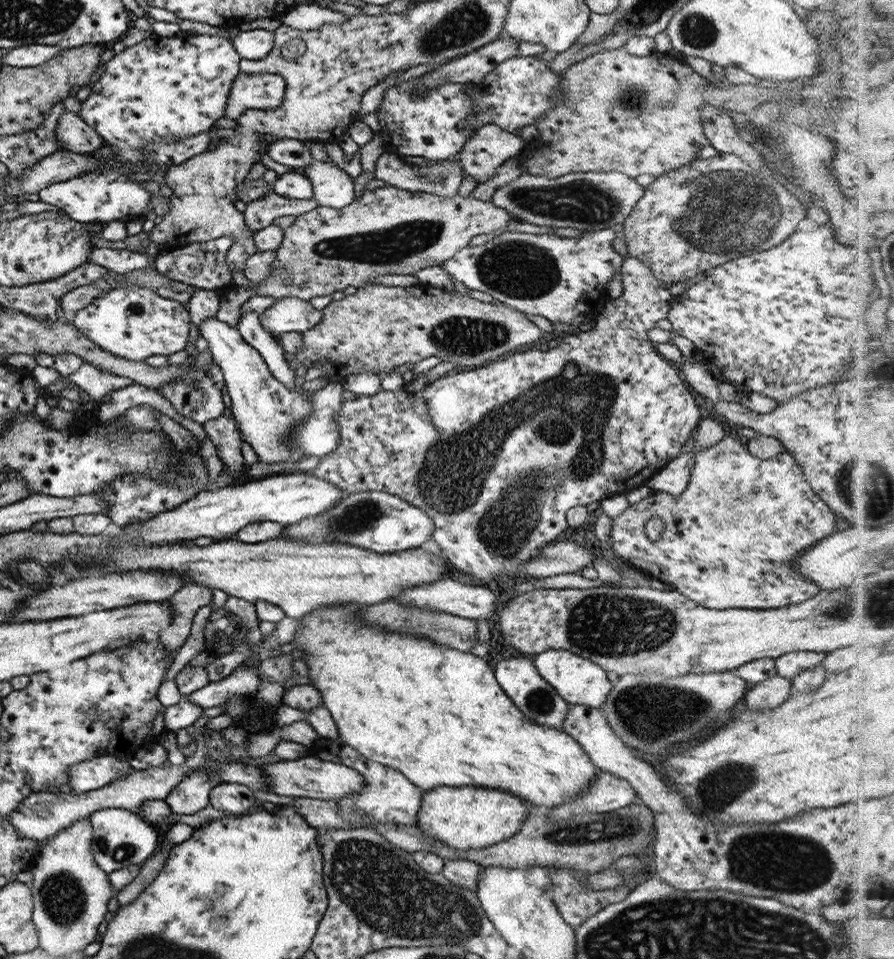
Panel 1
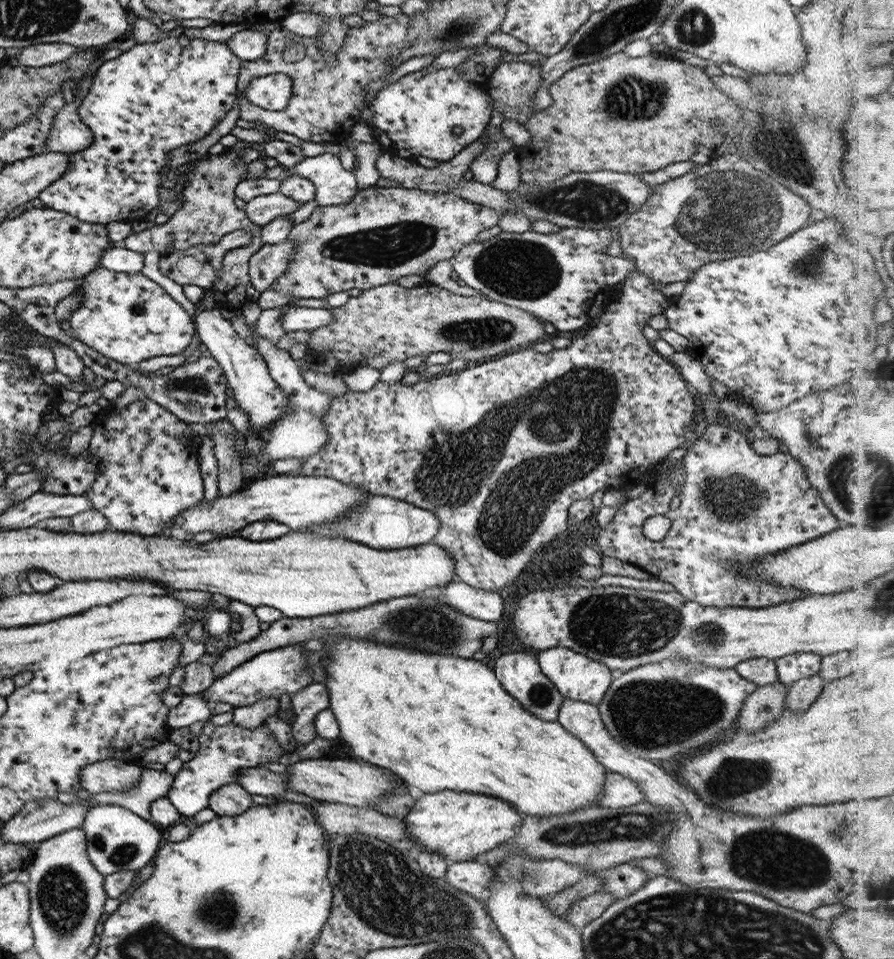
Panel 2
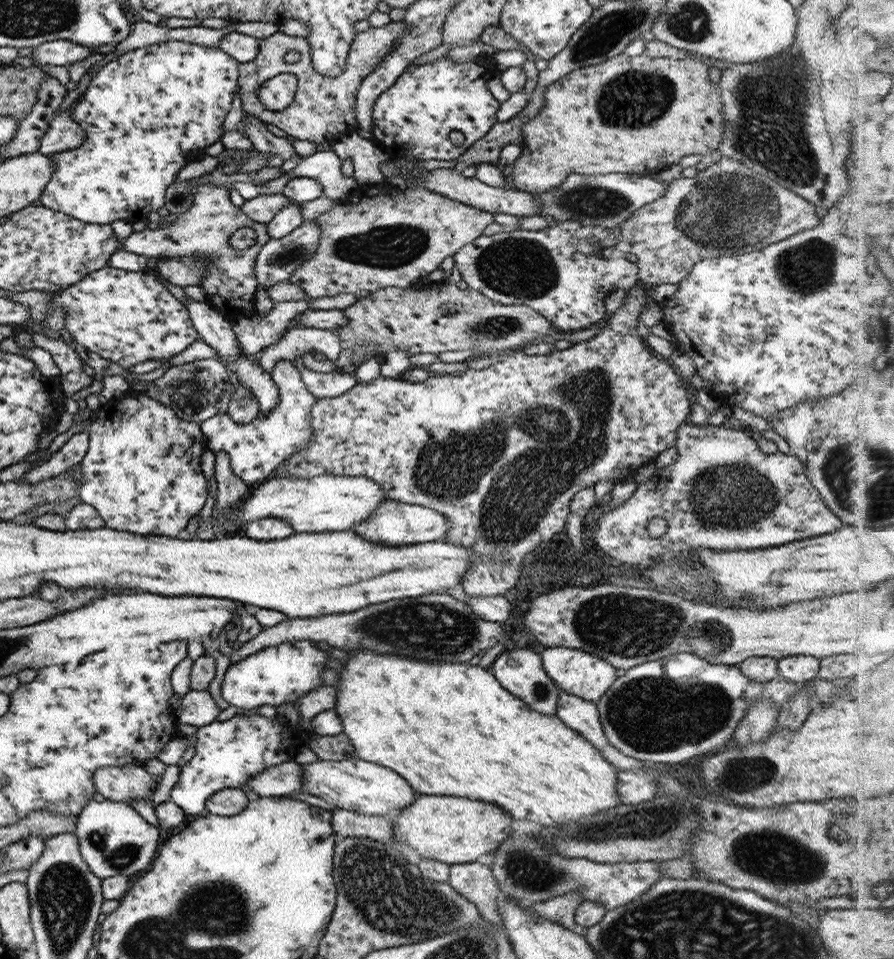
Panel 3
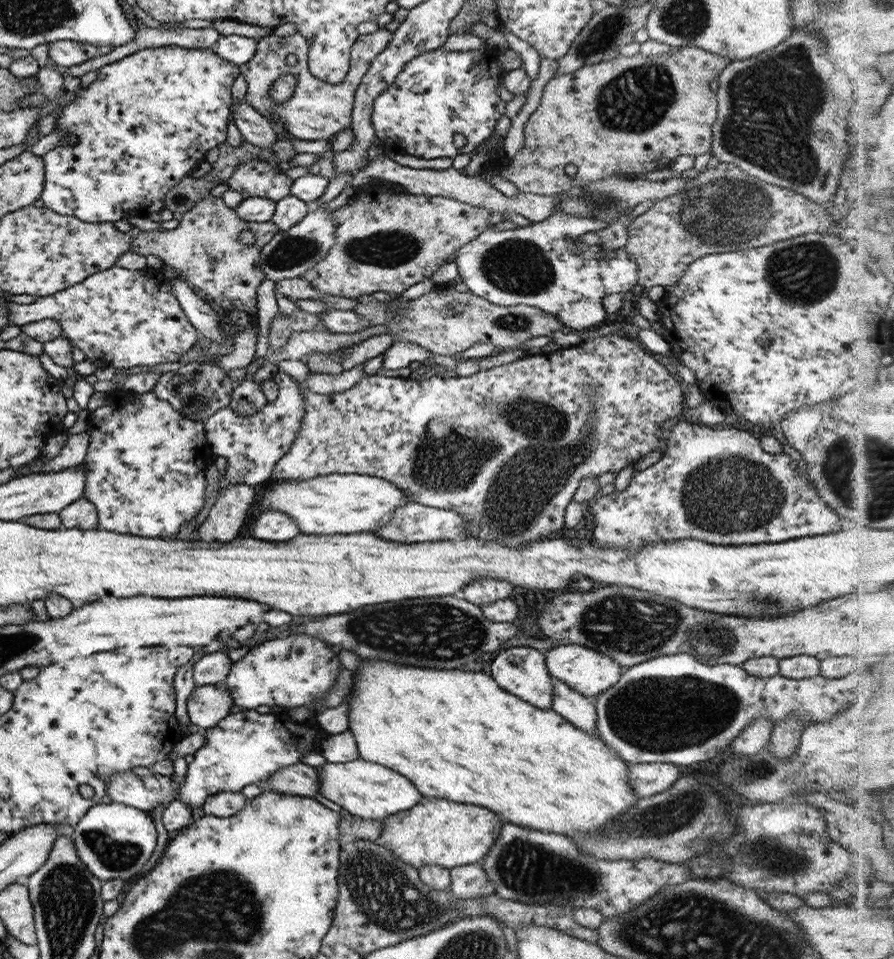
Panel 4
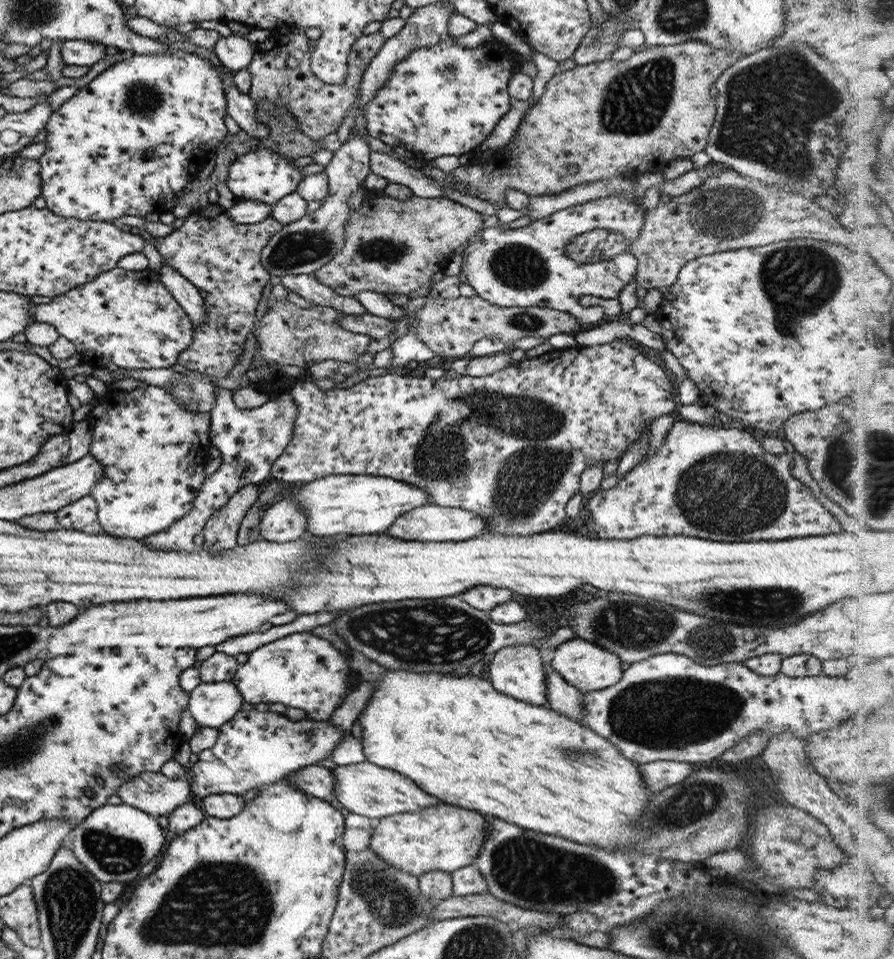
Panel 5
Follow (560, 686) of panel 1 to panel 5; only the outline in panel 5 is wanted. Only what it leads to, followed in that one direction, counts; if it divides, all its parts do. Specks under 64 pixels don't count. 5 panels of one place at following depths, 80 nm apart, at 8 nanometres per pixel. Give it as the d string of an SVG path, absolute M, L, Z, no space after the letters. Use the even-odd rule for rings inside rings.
M572 637L554 648L550 667L557 674L560 674L560 677L564 682L567 682L567 685L573 686L581 693L608 689L609 686L613 686L620 680L623 673L621 662L616 654L607 652L595 643L577 637Z

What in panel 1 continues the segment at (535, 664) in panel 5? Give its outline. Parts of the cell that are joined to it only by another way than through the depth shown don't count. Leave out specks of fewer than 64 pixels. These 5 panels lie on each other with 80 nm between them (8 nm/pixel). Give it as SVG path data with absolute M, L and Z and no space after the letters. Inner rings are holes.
M510 657L498 661L495 664L494 680L521 711L521 714L530 721L543 726L556 729L562 728L563 717L566 715L568 703L566 703L555 690L537 672L532 660L525 657Z

